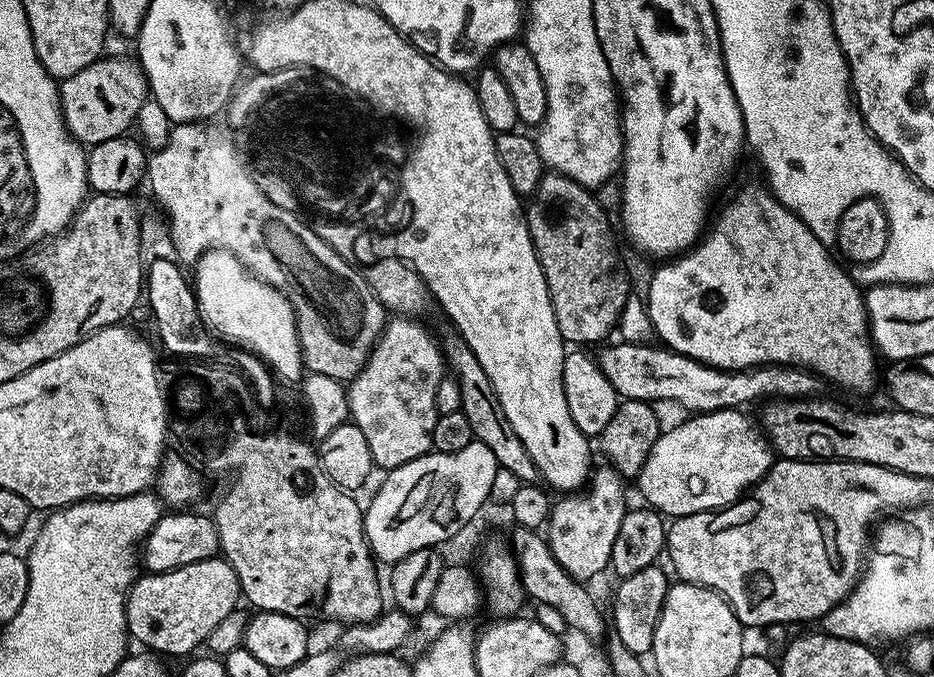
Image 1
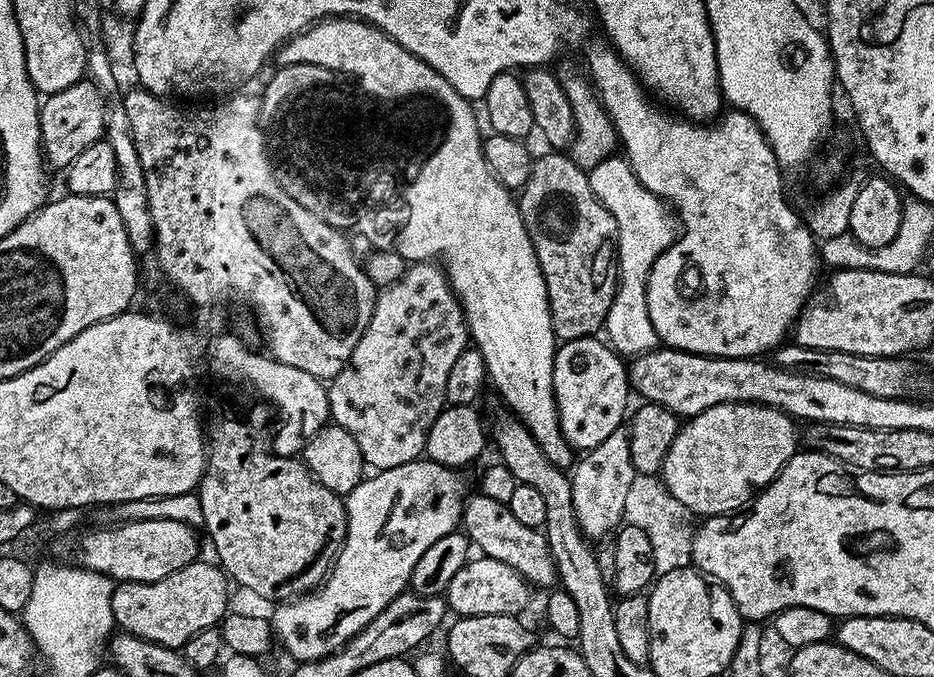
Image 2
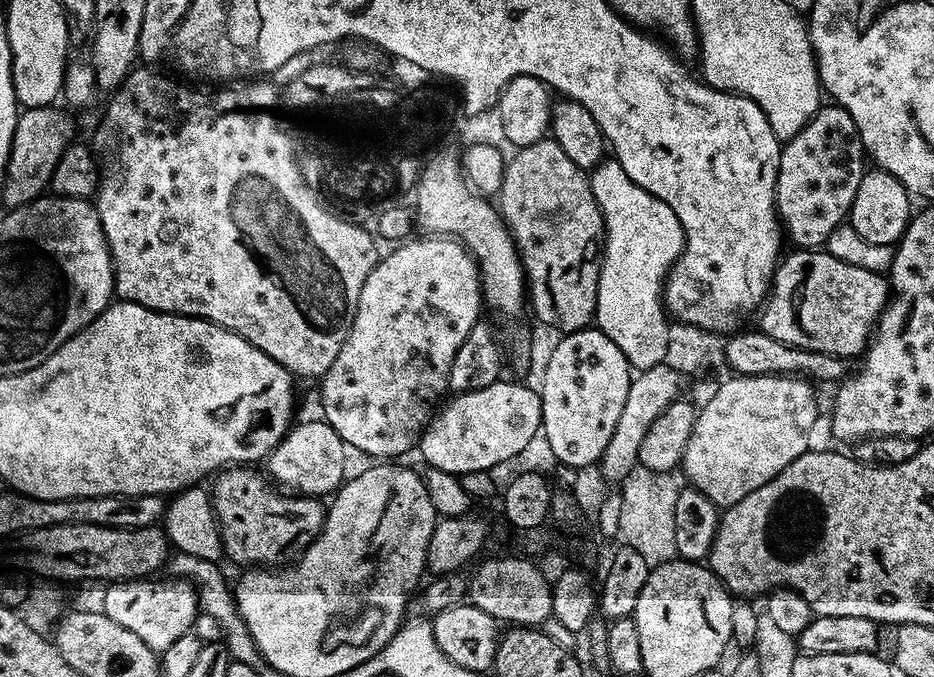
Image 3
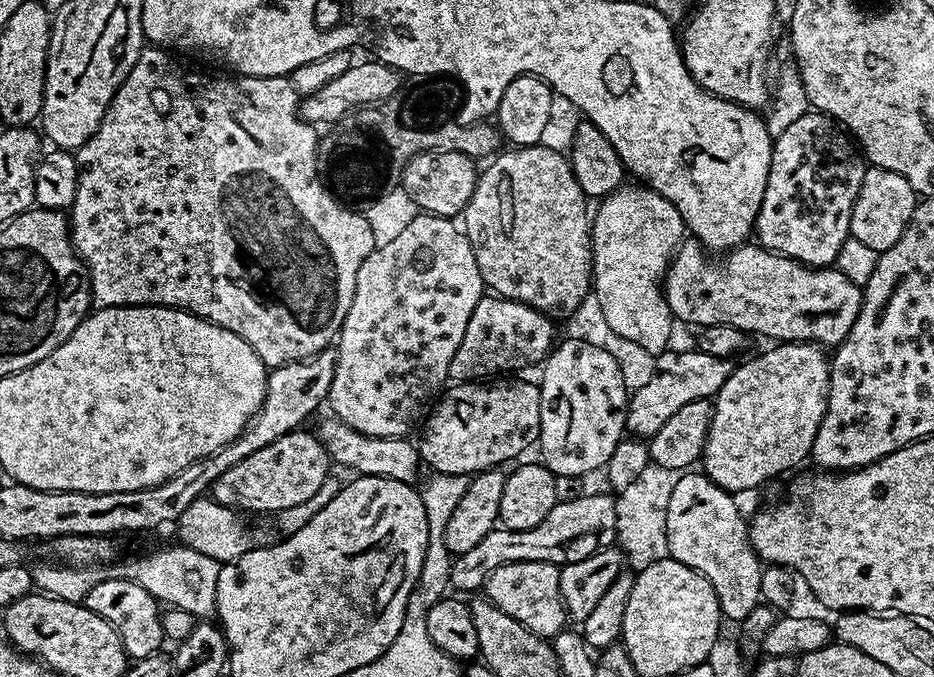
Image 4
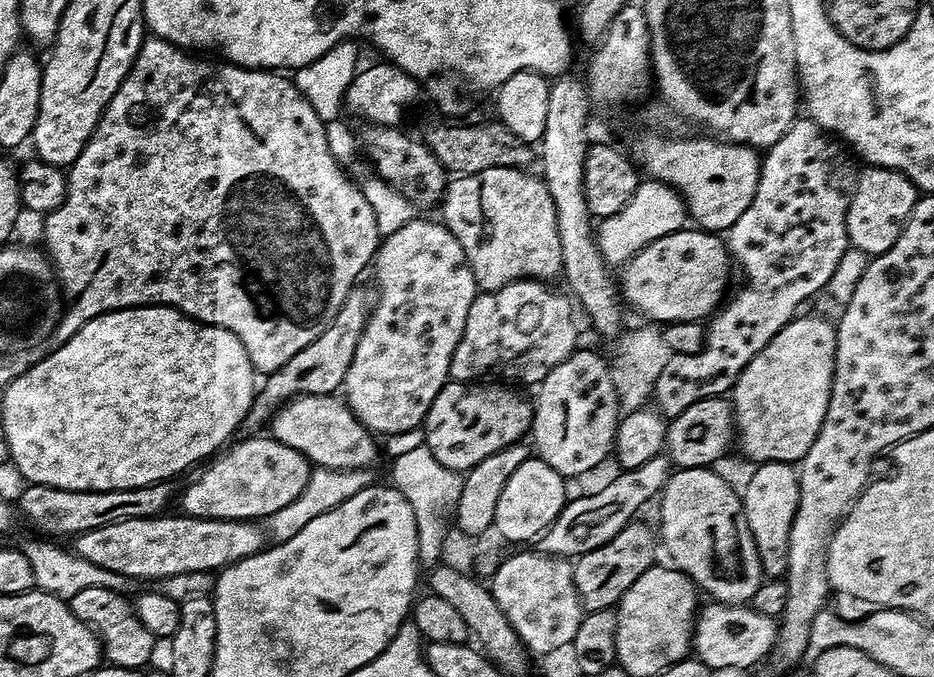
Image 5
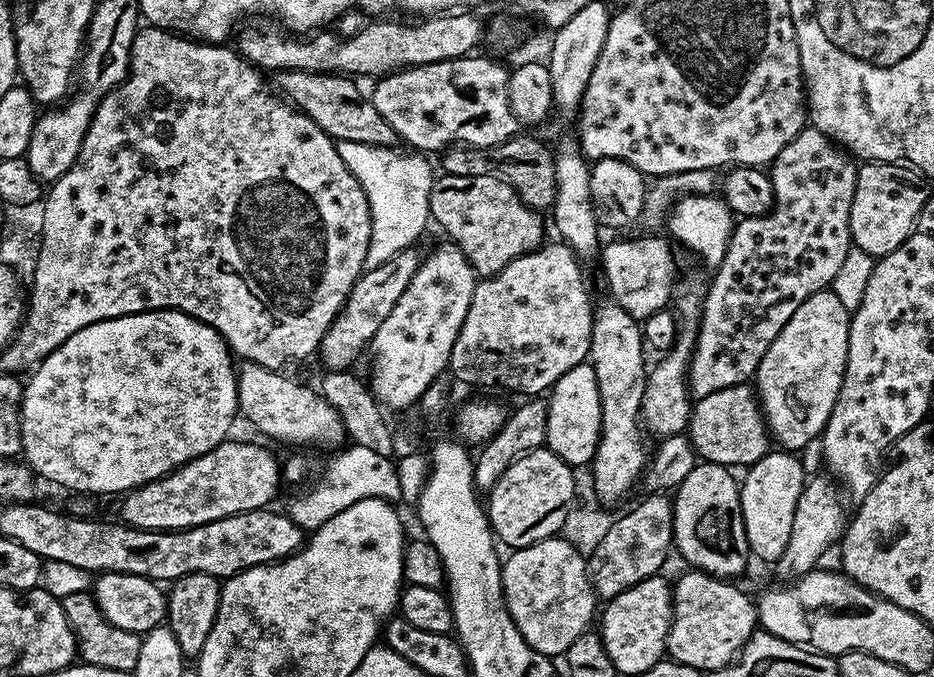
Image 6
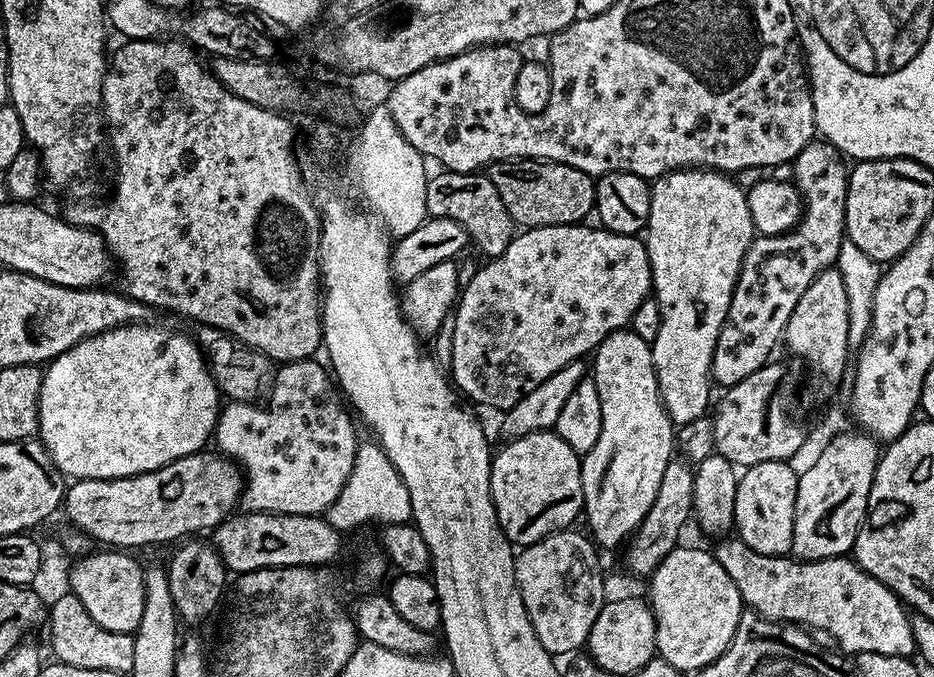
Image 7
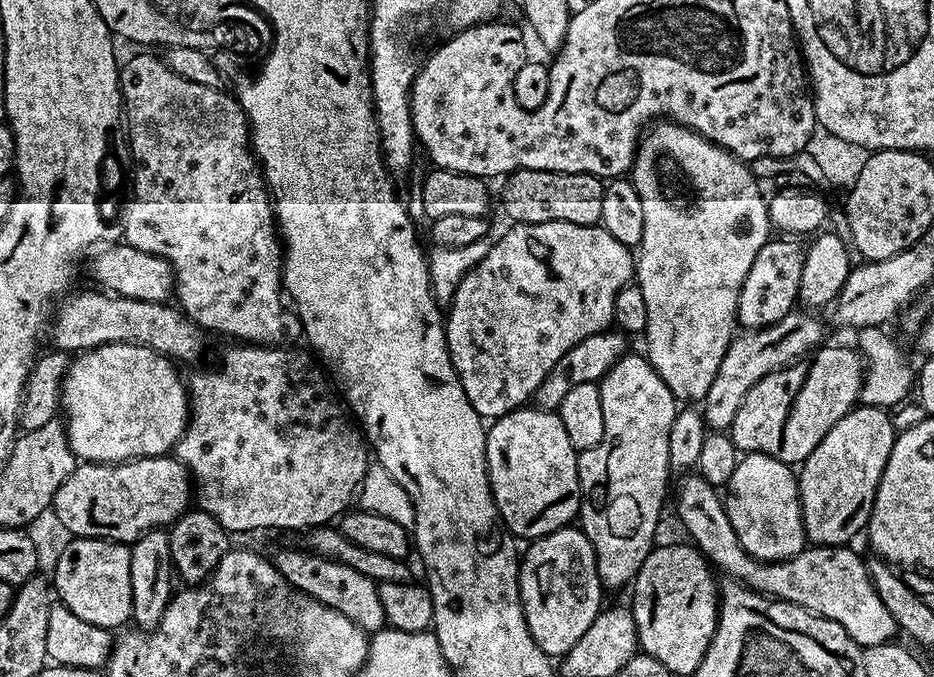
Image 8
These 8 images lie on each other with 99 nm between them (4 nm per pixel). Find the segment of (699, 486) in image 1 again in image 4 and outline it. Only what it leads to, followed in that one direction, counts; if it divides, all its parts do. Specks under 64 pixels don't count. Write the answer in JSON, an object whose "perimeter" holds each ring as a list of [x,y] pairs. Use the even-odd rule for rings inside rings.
{"perimeter":[[[780,342],[768,347],[772,348],[766,349],[761,356],[745,364],[737,363],[730,378],[726,378],[714,397],[712,421],[704,443],[702,471],[719,488],[725,488],[733,494],[748,492],[758,487],[763,480],[772,480],[798,467],[803,460],[807,461],[828,405],[830,360],[823,347],[795,342]]]}

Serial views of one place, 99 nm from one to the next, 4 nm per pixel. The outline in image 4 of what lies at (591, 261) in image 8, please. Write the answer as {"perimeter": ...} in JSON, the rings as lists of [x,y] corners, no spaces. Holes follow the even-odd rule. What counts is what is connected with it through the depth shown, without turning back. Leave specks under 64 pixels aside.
{"perimeter":[[[684,238],[672,254],[662,287],[673,317],[682,323],[691,326],[725,324],[739,328],[745,334],[757,332],[760,336],[769,336],[772,342],[814,344],[828,350],[835,349],[848,337],[850,326],[854,326],[854,318],[858,318],[858,310],[864,301],[862,288],[846,278],[837,267],[809,268],[789,256],[761,248],[756,242],[745,242],[739,248],[713,258],[699,240]],[[485,294],[474,306],[470,322],[466,322],[466,334],[462,334],[462,346],[458,354],[450,358],[449,381],[457,384],[480,382],[487,378],[500,378],[505,374],[520,374],[531,364],[539,365],[548,359],[548,353],[557,339],[553,321],[538,310],[517,300],[506,300],[503,296]]]}

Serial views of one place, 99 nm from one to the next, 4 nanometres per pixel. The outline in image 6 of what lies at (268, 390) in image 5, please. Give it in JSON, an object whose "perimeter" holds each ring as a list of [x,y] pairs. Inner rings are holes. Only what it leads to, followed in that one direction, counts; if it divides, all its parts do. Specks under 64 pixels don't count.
{"perimeter":[[[415,247],[402,250],[390,258],[390,262],[382,262],[382,266],[374,266],[361,272],[350,294],[344,299],[340,313],[334,318],[332,325],[326,330],[318,349],[318,356],[324,359],[327,371],[342,371],[353,367],[351,365],[359,356],[360,351],[371,345],[374,334],[378,334],[378,326],[390,318],[390,310],[402,298],[403,291],[410,284],[422,259],[421,253],[416,253]]]}

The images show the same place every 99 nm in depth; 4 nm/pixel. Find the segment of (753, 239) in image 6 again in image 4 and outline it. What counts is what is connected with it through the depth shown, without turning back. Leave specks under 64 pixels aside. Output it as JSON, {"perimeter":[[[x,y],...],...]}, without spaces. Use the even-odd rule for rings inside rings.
{"perimeter":[[[815,110],[804,112],[801,118],[773,139],[770,174],[767,175],[766,192],[763,194],[754,229],[760,247],[789,256],[809,268],[835,265],[842,244],[850,236],[850,214],[866,168],[860,150],[831,117]],[[665,350],[655,357],[656,369],[650,382],[641,389],[633,391],[628,397],[627,431],[636,438],[650,438],[662,430],[667,420],[677,410],[682,410],[686,402],[706,400],[715,397],[716,391],[730,378],[733,361],[725,357],[712,357],[708,353],[693,350],[688,353],[676,353]]]}

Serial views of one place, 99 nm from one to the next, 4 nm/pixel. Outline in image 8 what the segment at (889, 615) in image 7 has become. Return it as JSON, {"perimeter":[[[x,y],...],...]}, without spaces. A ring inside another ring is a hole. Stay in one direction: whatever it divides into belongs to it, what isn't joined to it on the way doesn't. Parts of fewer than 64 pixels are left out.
{"perimeter":[[[698,474],[685,476],[688,477],[681,482],[680,489],[676,492],[676,512],[680,515],[685,530],[688,531],[687,539],[703,552],[704,559],[713,569],[721,568],[725,572],[723,574],[725,577],[739,580],[741,584],[745,584],[746,587],[753,588],[756,592],[769,598],[797,604],[814,614],[838,622],[861,646],[886,644],[895,637],[892,635],[897,635],[898,629],[890,610],[886,610],[886,606],[882,606],[882,598],[878,598],[872,580],[868,576],[868,567],[863,559],[860,561],[859,554],[852,549],[852,546],[808,546],[797,552],[795,556],[789,556],[787,560],[779,562],[758,560],[741,546],[740,539],[736,536],[734,526],[728,517],[721,493],[719,496],[716,493],[719,491],[713,484],[706,482]]]}

